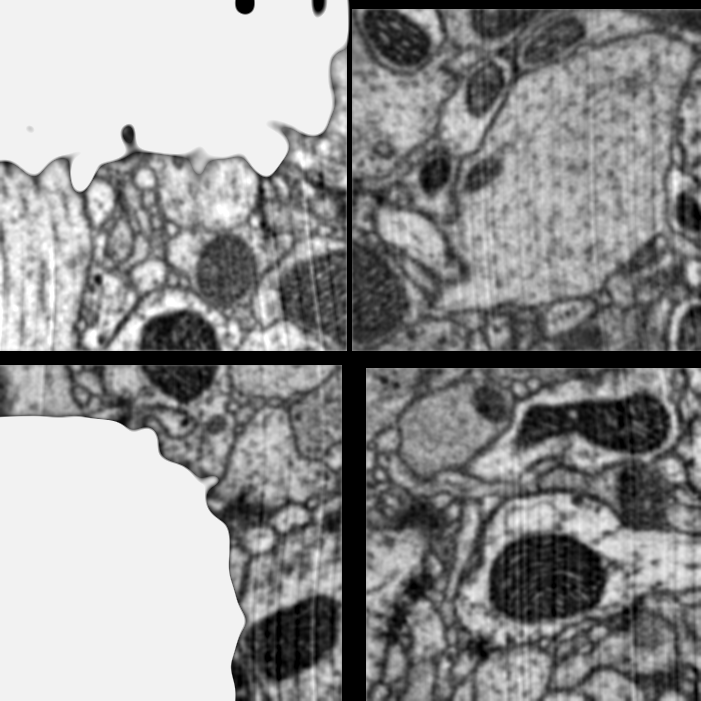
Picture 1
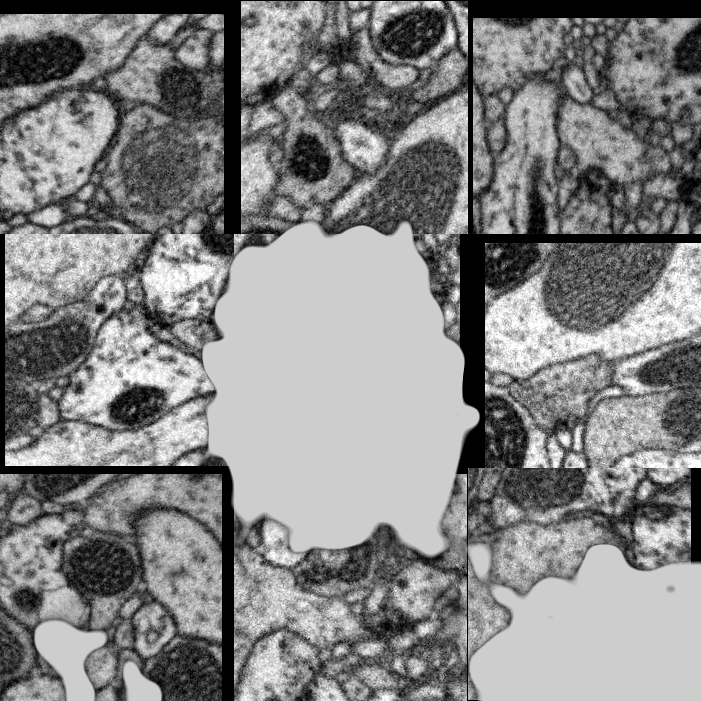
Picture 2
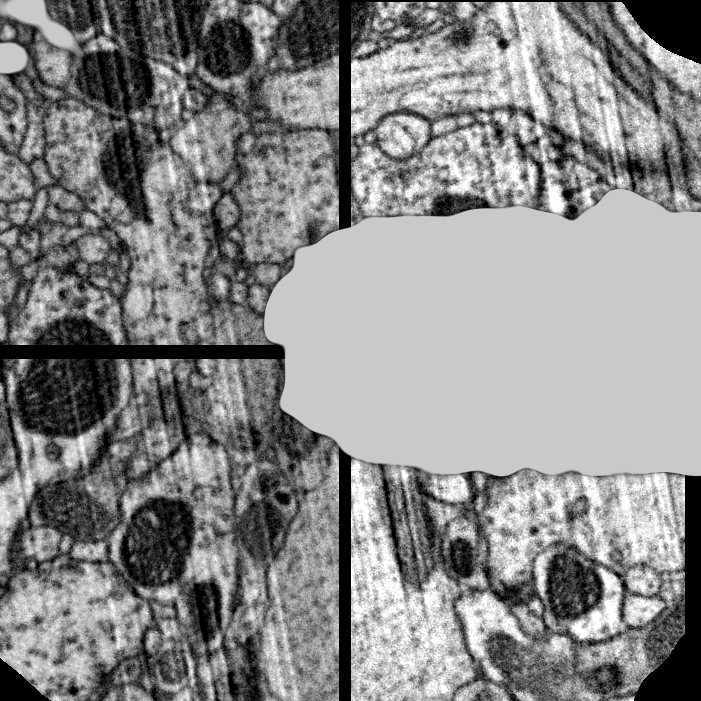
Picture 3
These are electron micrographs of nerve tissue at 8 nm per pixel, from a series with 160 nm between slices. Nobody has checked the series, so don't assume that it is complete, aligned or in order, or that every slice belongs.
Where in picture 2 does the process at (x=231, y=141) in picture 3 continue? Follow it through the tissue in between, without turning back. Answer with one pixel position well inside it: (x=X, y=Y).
(x=594, y=141)

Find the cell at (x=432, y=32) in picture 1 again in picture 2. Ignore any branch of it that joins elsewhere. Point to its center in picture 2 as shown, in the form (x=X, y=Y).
(x=410, y=23)

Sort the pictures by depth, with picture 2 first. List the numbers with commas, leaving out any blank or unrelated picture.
2, 3, 1

